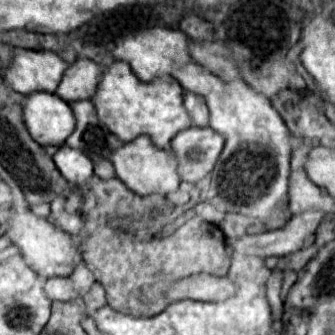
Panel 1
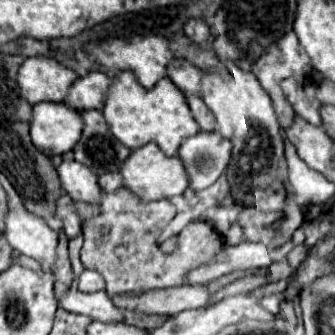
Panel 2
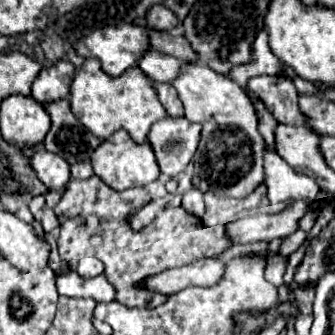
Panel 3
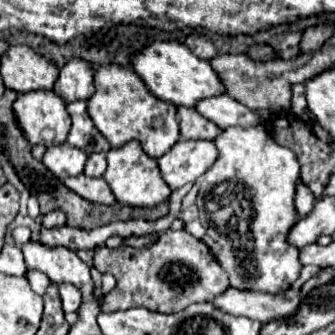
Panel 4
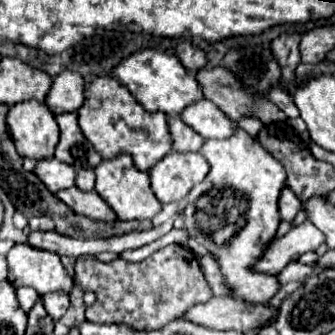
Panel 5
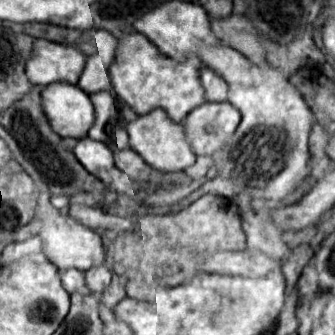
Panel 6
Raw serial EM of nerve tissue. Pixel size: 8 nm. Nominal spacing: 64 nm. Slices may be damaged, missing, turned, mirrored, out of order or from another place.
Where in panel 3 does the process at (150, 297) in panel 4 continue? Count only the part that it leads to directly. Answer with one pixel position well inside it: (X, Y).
(96, 234)

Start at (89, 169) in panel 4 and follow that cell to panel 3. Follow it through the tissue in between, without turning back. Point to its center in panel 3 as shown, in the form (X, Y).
(83, 171)

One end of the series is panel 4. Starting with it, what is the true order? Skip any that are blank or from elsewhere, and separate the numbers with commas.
4, 5, 6, 1, 3, 2

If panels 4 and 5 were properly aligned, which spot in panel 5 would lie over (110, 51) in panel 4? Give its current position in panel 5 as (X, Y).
(99, 63)

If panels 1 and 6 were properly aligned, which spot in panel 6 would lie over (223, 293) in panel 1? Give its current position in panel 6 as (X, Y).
(239, 267)

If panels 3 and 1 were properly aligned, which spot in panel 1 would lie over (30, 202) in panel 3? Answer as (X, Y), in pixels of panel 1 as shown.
(52, 200)

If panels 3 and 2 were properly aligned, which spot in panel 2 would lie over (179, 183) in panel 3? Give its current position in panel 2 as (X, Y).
(205, 199)

